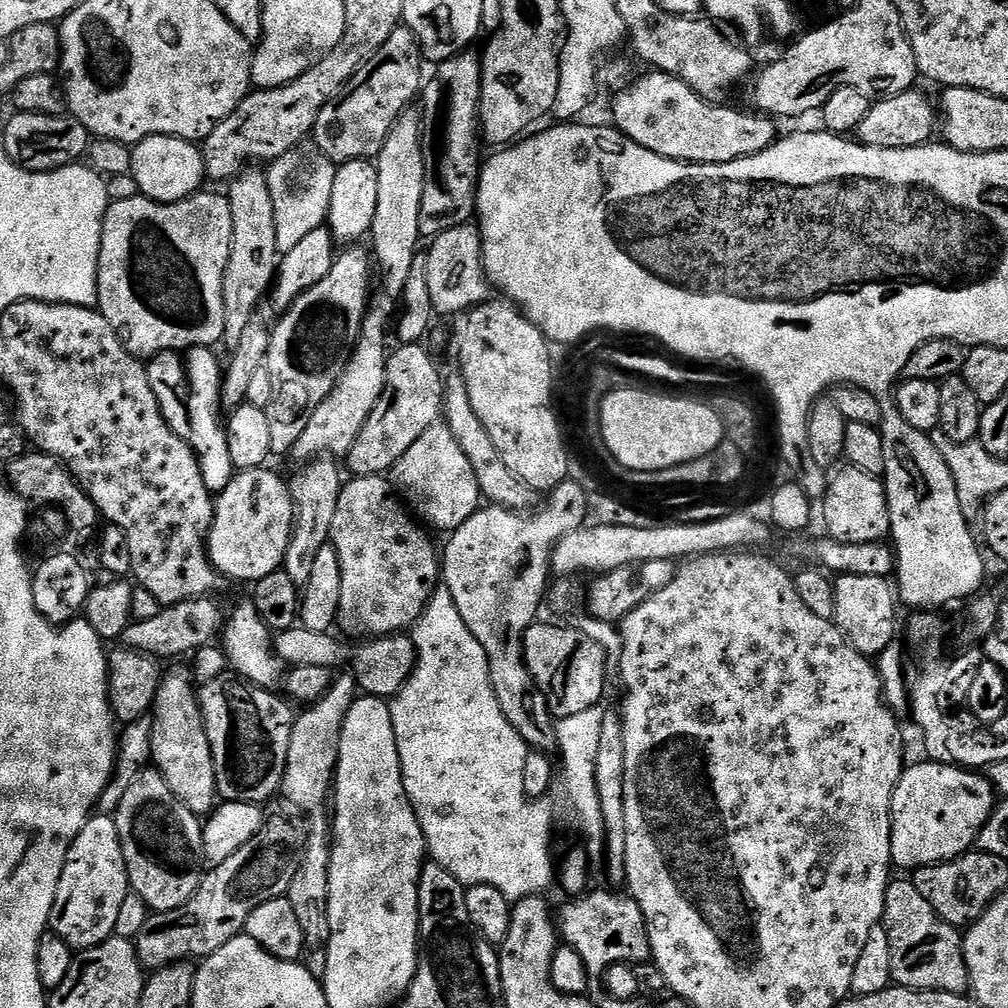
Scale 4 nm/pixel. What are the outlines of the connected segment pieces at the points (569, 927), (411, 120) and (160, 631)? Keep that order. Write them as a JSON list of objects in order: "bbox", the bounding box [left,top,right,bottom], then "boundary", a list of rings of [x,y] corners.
[{"bbox":[558,890,652,982],"boundary":[[[589,890],[575,898],[569,899],[567,902],[568,905],[565,906],[561,912],[558,912],[558,932],[562,937],[563,943],[575,950],[575,952],[580,955],[582,958],[582,962],[586,966],[586,970],[588,971],[588,979],[589,981],[596,982],[601,979],[604,975],[604,971],[608,969],[610,966],[614,966],[615,964],[630,964],[637,965],[642,964],[652,960],[652,947],[650,946],[650,938],[648,937],[648,927],[646,926],[646,918],[642,914],[642,910],[638,906],[638,902],[632,895],[625,894],[623,891],[620,893],[620,890],[612,890],[616,892],[595,892],[595,890]]]},{"bbox":[370,112,424,298],"boundary":[[[403,112],[396,119],[396,125],[390,130],[379,156],[374,160],[378,176],[378,202],[370,231],[370,248],[375,263],[385,268],[383,291],[393,298],[403,297],[406,280],[410,278],[410,266],[418,258],[416,247],[422,243],[420,211],[424,181],[424,137],[421,117],[415,116],[414,112]]]},{"bbox":[122,596,225,661],"boundary":[[[199,596],[161,607],[155,618],[133,620],[124,631],[122,640],[127,647],[134,651],[145,652],[150,657],[164,661],[170,659],[171,656],[184,656],[187,652],[195,654],[200,649],[209,647],[215,641],[212,639],[215,636],[217,639],[221,635],[225,623],[225,609],[220,609],[216,598]]]}]

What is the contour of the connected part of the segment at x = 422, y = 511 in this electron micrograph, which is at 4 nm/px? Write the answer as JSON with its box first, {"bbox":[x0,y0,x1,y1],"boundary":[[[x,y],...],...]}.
{"bbox":[390,419,482,534],"boundary":[[[443,419],[436,420],[406,450],[406,454],[402,454],[402,458],[392,468],[390,480],[395,491],[423,523],[428,522],[446,534],[454,532],[468,521],[482,504],[474,468]]]}

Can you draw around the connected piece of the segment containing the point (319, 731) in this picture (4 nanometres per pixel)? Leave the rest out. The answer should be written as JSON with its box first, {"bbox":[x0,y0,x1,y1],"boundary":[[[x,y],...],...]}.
{"bbox":[282,674,358,970],"boundary":[[[345,674],[345,676],[337,675],[335,679],[333,679],[332,684],[326,690],[326,694],[321,697],[320,700],[316,700],[313,704],[307,705],[303,709],[304,713],[297,715],[295,719],[292,721],[292,733],[290,734],[290,750],[286,754],[286,770],[284,771],[284,782],[282,785],[282,796],[285,796],[286,799],[289,800],[290,803],[293,804],[294,807],[297,808],[300,812],[305,812],[308,815],[308,840],[306,836],[306,843],[302,848],[302,855],[300,857],[300,865],[298,866],[298,874],[294,874],[294,878],[290,882],[290,890],[288,891],[287,899],[290,902],[290,906],[293,907],[294,914],[298,917],[298,922],[301,923],[302,934],[304,935],[304,948],[307,955],[304,960],[305,967],[311,968],[313,970],[322,970],[325,966],[325,962],[327,957],[323,954],[323,952],[327,949],[329,938],[330,938],[330,920],[329,920],[329,912],[328,912],[328,875],[330,874],[330,858],[332,857],[332,849],[330,847],[330,816],[324,813],[324,803],[329,803],[330,793],[334,788],[334,781],[336,779],[336,767],[338,766],[338,754],[340,753],[340,739],[342,738],[342,726],[344,725],[344,719],[346,718],[346,714],[350,714],[350,706],[353,704],[355,700],[358,699],[358,685],[356,682],[356,677],[351,674]]]}

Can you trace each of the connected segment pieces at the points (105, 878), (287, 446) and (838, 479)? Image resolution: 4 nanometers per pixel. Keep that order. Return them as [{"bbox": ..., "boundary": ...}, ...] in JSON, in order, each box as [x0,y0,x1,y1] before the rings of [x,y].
[{"bbox":[51,814,128,950],"boundary":[[[93,814],[66,854],[66,866],[62,866],[62,878],[52,907],[51,931],[57,932],[62,942],[74,950],[98,946],[115,933],[122,901],[128,895],[128,871],[116,821],[108,814]]]},{"bbox":[263,246,374,457],"boundary":[[[362,246],[345,247],[330,266],[330,274],[326,274],[326,278],[318,282],[318,286],[310,286],[310,290],[303,292],[275,321],[266,361],[272,393],[270,402],[263,408],[270,425],[270,446],[273,457],[287,457],[291,453],[298,438],[302,438],[302,430],[306,430],[306,422],[310,422],[310,414],[314,414],[314,410],[322,406],[326,394],[334,390],[338,378],[342,378],[350,362],[353,350],[356,349],[362,322],[368,312],[370,303],[368,283],[372,280],[372,268],[374,269],[369,249],[358,247]]]},{"bbox":[822,466,892,542],"boundary":[[[844,466],[837,476],[833,475],[828,481],[822,507],[827,535],[838,542],[881,542],[892,531],[883,479],[866,474],[866,470]]]}]

